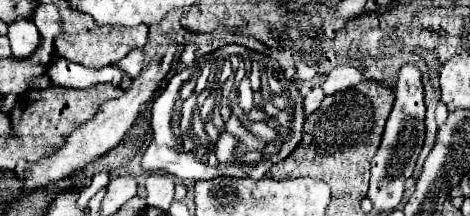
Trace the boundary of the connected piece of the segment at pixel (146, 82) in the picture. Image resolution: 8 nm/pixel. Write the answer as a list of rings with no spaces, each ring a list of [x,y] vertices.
[[[151,59],[149,65],[141,71],[139,77],[133,79],[133,83],[125,89],[125,93],[119,99],[111,99],[105,101],[99,109],[99,113],[95,115],[95,119],[87,121],[85,125],[81,125],[79,129],[75,129],[69,139],[65,141],[65,145],[61,149],[55,149],[53,155],[41,159],[39,163],[31,163],[31,171],[25,179],[25,185],[29,191],[45,187],[49,183],[55,183],[59,179],[65,179],[69,175],[73,175],[75,171],[83,169],[87,163],[99,159],[101,155],[105,155],[107,151],[111,151],[113,147],[117,147],[121,143],[121,139],[125,137],[125,133],[129,131],[129,127],[135,123],[137,115],[147,107],[147,103],[153,99],[153,95],[157,93],[157,89],[161,87],[165,75],[159,73],[161,71],[161,61]]]

